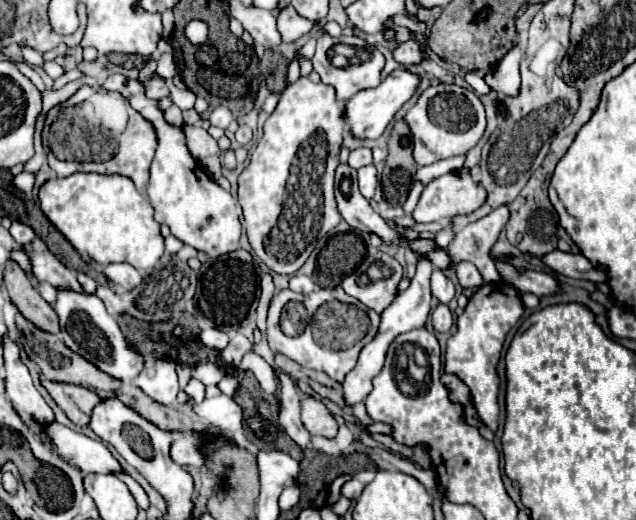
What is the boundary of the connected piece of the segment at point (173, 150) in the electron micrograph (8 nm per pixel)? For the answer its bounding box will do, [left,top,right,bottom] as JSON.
[103,74,241,258]

